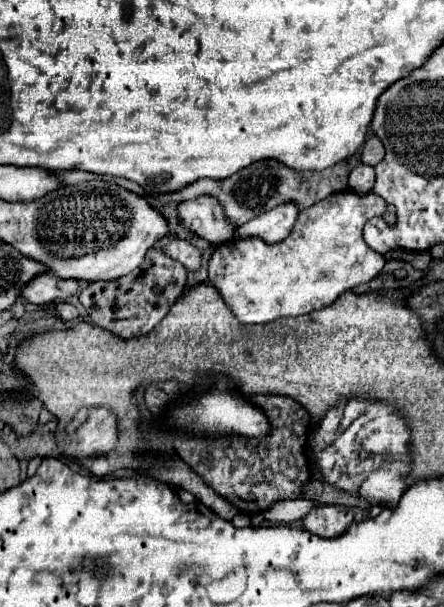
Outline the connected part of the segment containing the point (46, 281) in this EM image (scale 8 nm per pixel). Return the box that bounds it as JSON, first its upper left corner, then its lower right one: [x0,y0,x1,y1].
[22,273,78,305]

